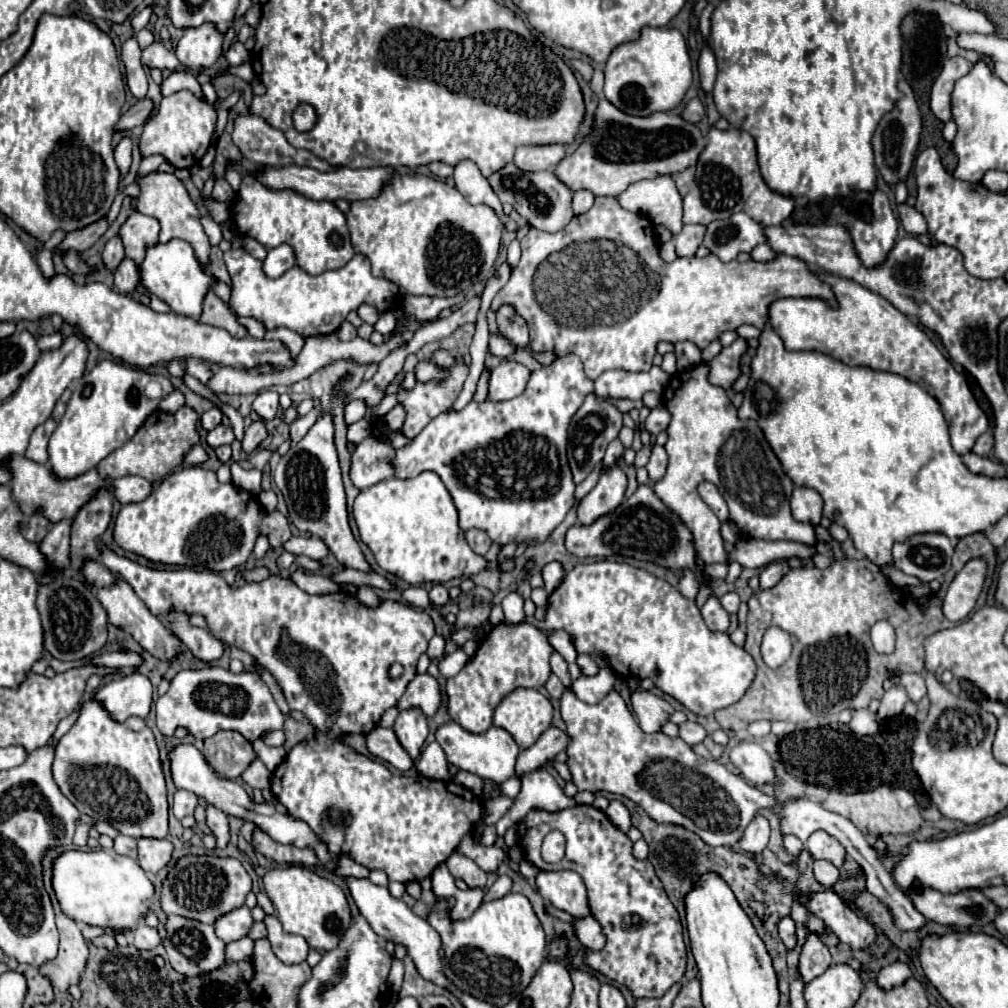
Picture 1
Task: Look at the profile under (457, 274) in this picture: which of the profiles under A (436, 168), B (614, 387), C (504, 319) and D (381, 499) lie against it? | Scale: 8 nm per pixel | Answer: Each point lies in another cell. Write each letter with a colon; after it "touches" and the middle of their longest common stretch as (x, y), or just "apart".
A: touches (437, 178)
B: apart
C: apart
D: apart

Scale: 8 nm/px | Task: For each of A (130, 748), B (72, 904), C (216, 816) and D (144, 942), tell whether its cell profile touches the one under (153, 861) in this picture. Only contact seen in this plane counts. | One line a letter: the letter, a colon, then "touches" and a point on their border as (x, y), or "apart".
A: touches (151, 837)
B: touches (142, 868)
C: apart
D: apart

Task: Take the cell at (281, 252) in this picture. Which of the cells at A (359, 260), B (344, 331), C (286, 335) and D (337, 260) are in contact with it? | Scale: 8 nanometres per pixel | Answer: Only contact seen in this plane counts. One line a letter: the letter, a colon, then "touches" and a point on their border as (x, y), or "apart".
A: touches (275, 277)
B: apart
C: apart
D: touches (290, 247)

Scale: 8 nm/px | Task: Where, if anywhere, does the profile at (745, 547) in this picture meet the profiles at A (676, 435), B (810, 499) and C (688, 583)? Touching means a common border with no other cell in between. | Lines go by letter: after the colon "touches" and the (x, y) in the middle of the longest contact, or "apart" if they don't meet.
A: touches (778, 540)
B: apart
C: apart

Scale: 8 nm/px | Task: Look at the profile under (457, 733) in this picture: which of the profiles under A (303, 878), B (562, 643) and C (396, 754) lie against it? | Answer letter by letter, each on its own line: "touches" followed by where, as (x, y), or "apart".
A: apart
B: apart
C: apart

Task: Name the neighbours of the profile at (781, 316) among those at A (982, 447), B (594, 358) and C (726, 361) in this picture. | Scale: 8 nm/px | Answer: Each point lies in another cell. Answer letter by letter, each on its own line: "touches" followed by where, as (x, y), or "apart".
A: touches (978, 438)
B: touches (806, 296)
C: apart

